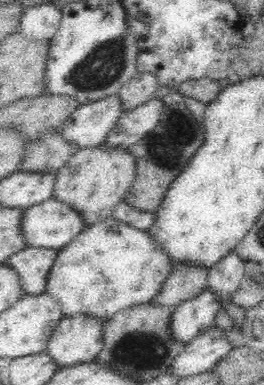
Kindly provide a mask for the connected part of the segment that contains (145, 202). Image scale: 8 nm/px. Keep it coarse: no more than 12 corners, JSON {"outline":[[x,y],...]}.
{"outline":[[183,104],[127,152],[135,181],[123,200],[156,212],[205,139]]}

